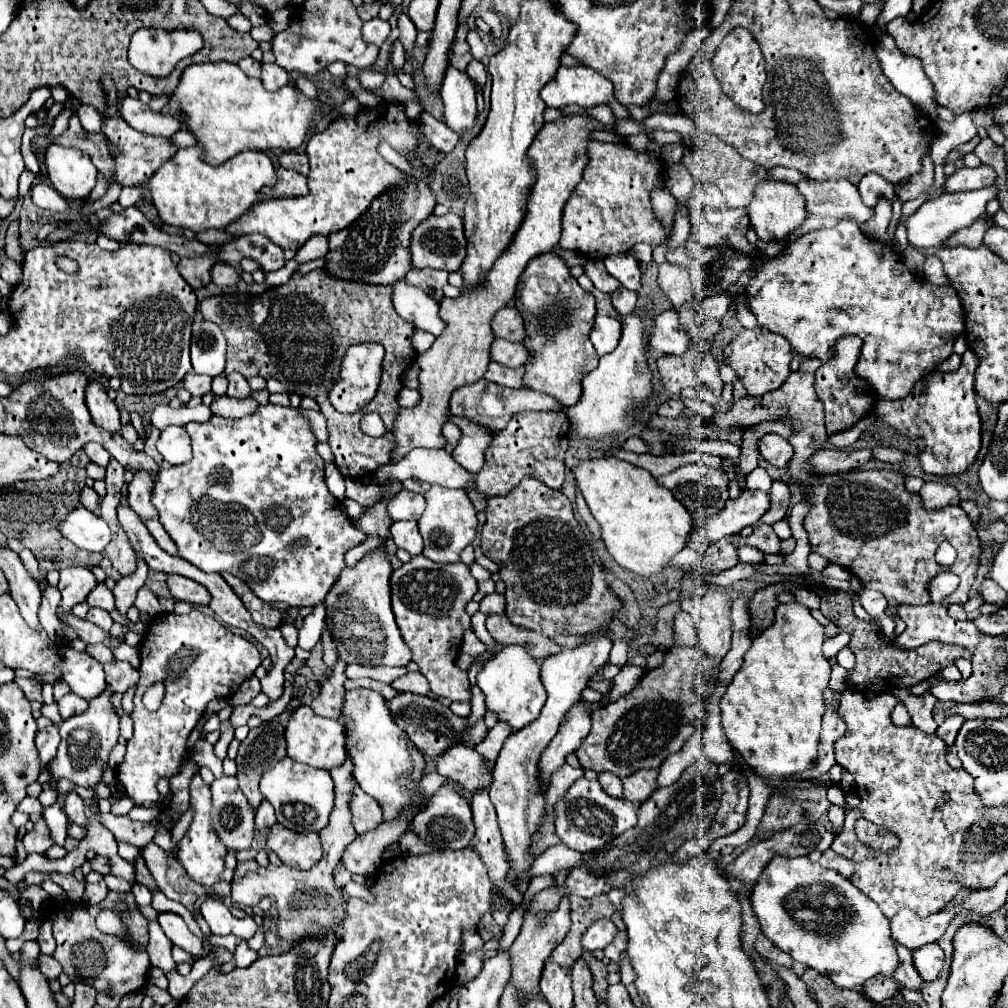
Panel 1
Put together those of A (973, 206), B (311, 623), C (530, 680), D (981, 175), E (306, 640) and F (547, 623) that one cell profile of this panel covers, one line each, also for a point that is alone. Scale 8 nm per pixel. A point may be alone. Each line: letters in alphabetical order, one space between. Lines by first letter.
A
B E
C
D
F

